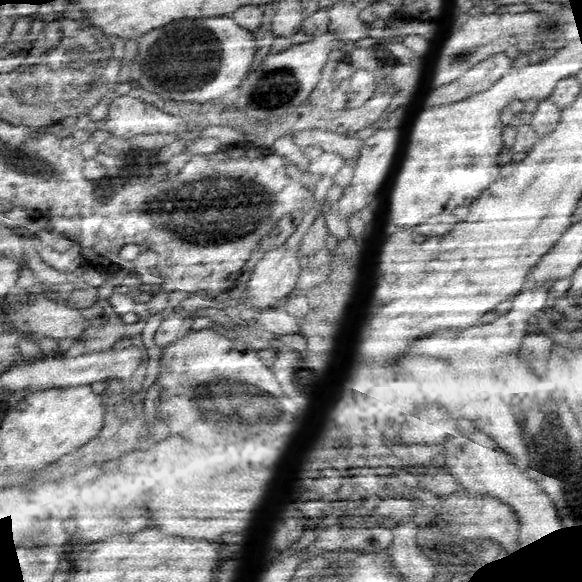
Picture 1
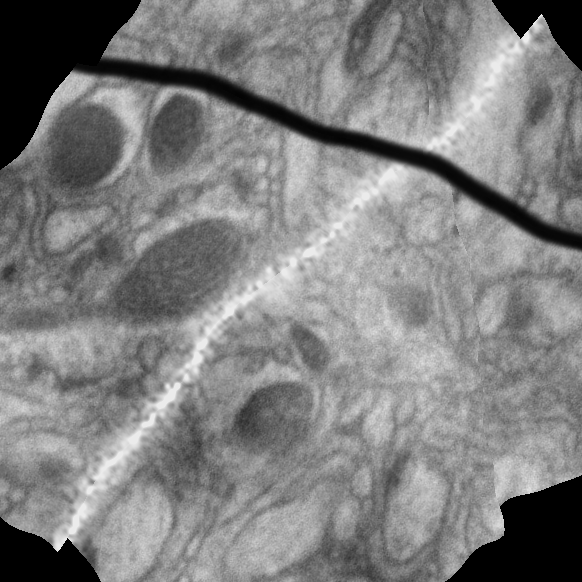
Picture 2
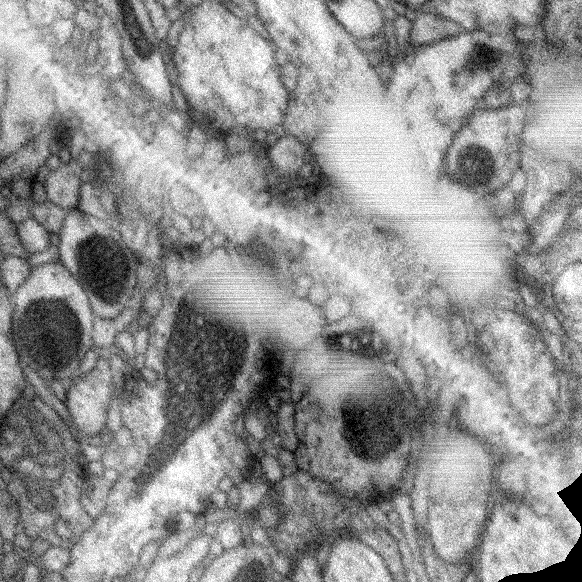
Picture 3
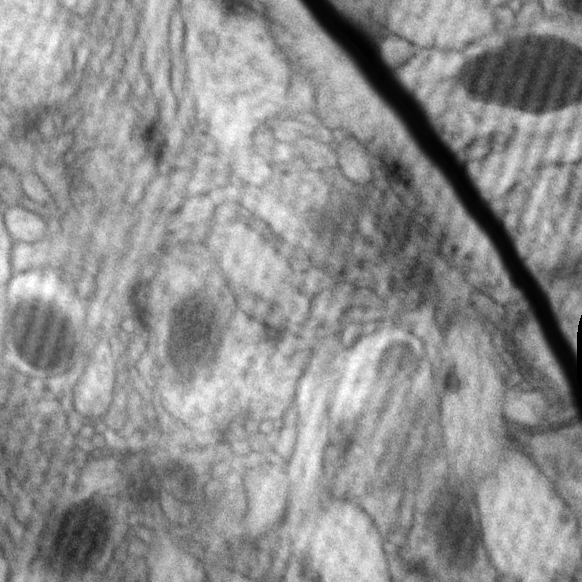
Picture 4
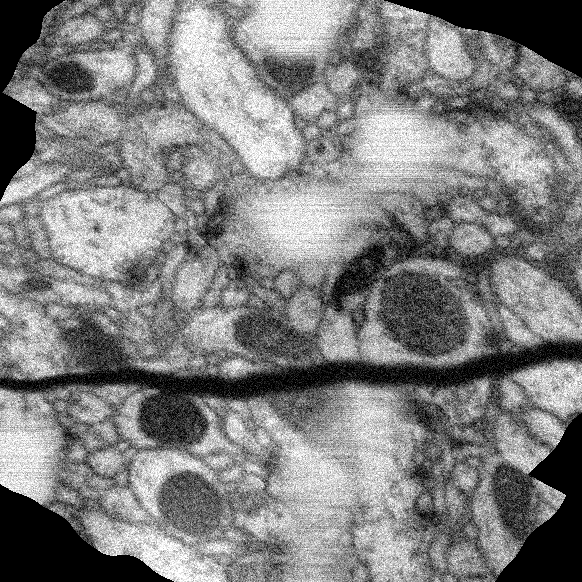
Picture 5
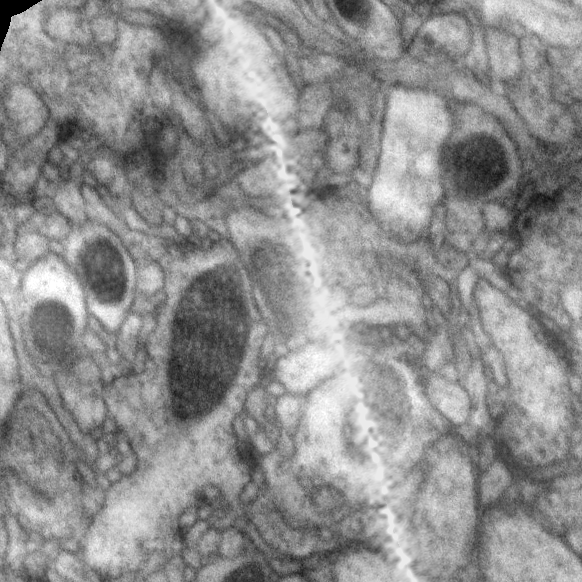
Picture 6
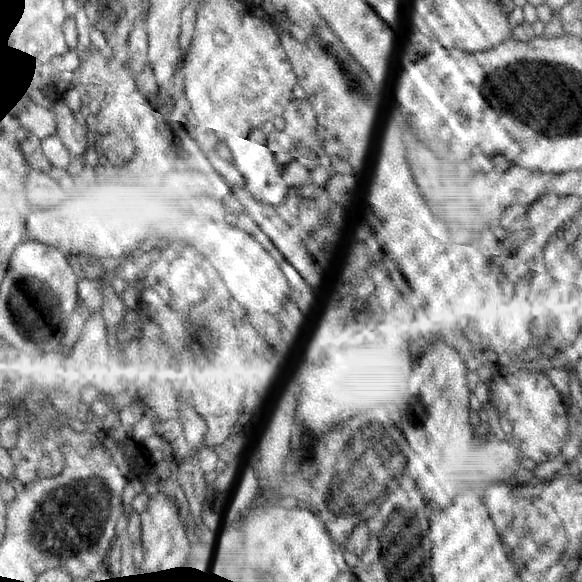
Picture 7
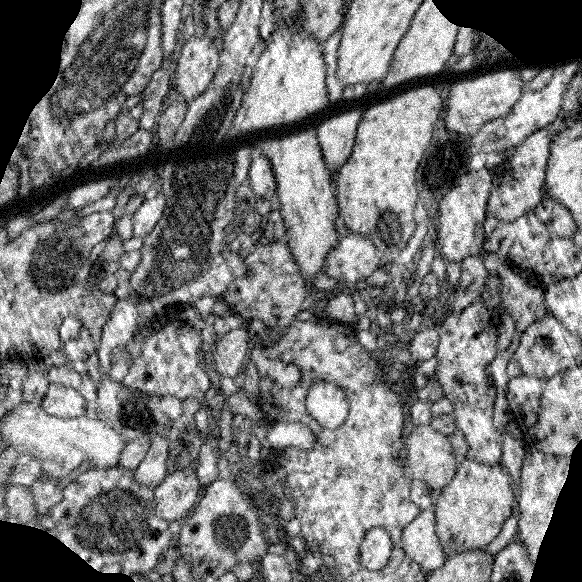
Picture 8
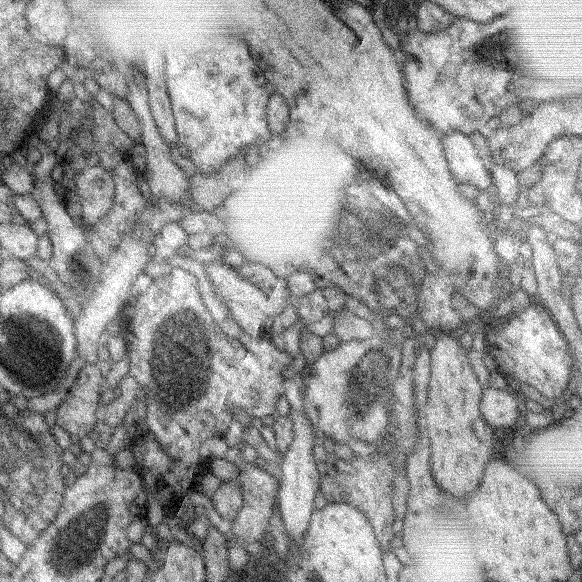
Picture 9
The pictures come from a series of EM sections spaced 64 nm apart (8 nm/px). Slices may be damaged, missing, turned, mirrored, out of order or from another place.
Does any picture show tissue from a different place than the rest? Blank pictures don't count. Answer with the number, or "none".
8

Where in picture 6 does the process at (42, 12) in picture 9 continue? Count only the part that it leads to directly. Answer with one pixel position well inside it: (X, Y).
(69, 25)

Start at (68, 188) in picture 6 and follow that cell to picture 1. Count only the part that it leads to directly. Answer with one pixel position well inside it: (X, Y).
(345, 23)

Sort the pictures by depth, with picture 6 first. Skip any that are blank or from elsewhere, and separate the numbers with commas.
6, 5, 3, 2, 1, 9, 4, 7

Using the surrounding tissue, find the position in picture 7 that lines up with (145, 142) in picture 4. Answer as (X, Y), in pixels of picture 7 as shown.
(169, 136)

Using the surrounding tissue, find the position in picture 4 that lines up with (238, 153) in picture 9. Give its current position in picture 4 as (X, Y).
(263, 127)

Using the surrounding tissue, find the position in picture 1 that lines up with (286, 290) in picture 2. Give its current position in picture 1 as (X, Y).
(271, 296)

